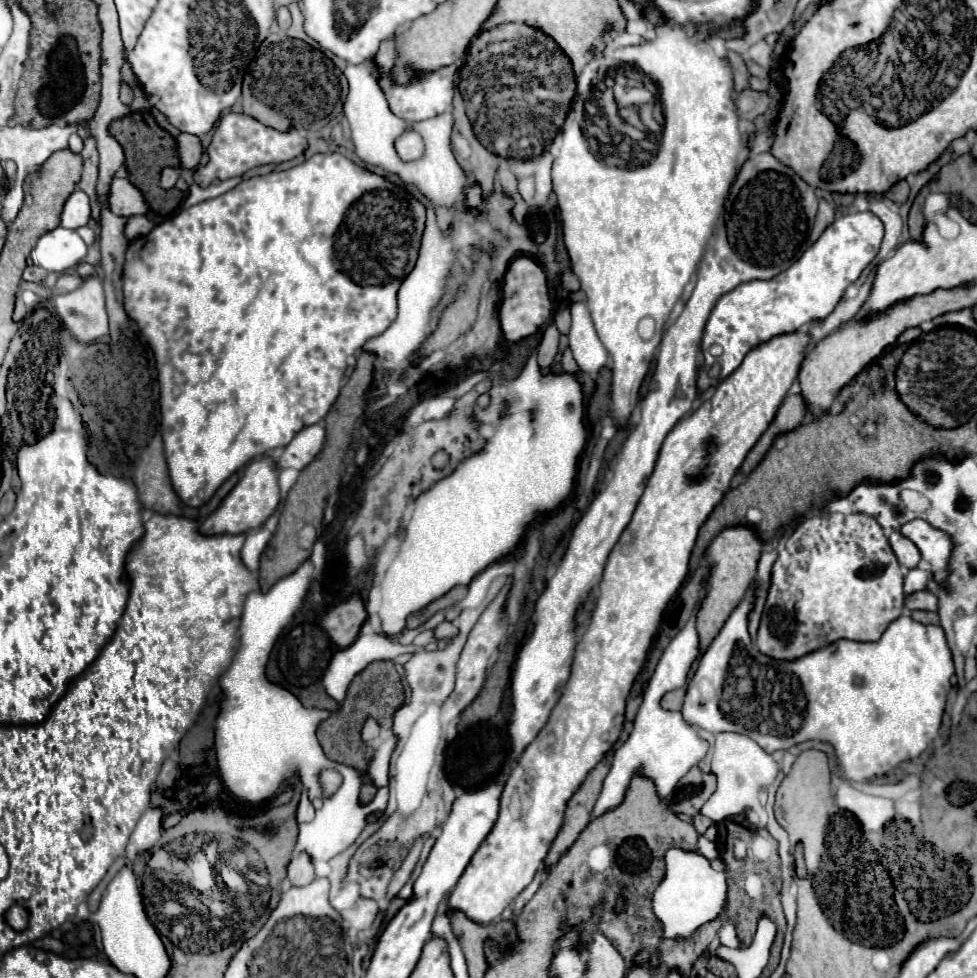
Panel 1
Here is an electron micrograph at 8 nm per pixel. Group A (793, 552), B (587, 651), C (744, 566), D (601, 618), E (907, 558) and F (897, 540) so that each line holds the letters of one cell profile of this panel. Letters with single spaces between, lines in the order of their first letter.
A
B D
C
E F

